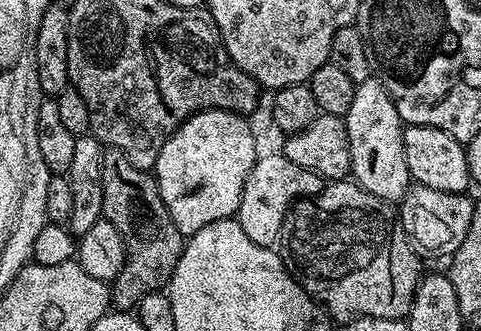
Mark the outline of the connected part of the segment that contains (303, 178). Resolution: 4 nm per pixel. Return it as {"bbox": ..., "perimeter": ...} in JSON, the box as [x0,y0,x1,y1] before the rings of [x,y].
{"bbox":[236,151,324,246],"perimeter":[[[274,151],[259,156],[255,161],[248,179],[244,183],[244,191],[240,195],[240,207],[236,214],[238,225],[257,245],[273,246],[281,238],[286,224],[286,214],[292,206],[303,200],[315,197],[324,187],[323,178],[317,177],[312,171],[292,163],[292,159]]]}

